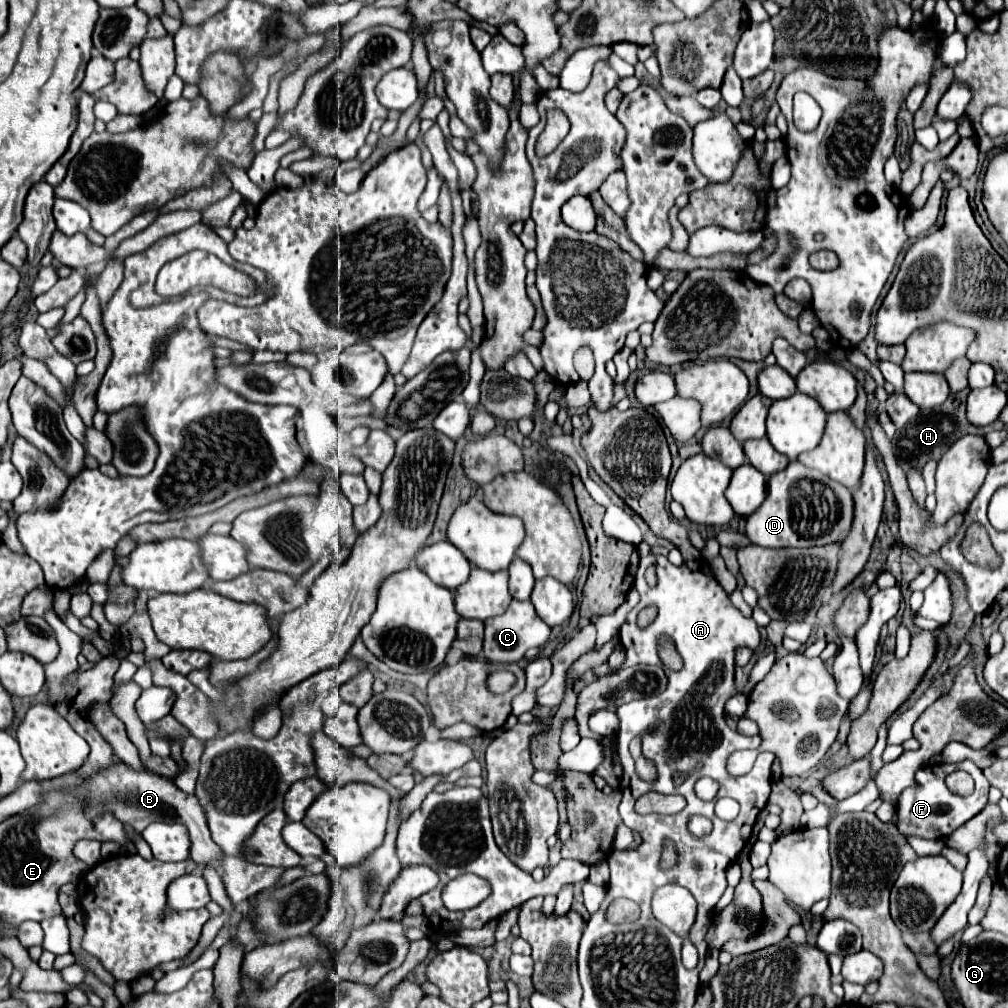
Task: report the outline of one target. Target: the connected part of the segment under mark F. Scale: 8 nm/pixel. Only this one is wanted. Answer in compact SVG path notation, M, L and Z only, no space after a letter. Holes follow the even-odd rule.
M969 759L957 763L957 765L947 765L947 763L933 763L925 765L915 773L915 785L905 789L897 801L897 829L903 833L903 837L923 837L923 839L939 839L951 835L955 829L959 829L963 823L967 823L971 817L975 817L985 805L987 805L987 793L989 793L989 783L985 781L983 771ZM955 769L963 769L971 773L975 779L975 791L971 795L955 795L947 789L945 777L953 773Z

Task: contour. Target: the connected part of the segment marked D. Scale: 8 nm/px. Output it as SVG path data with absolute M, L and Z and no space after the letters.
M791 461L783 471L773 473L767 481L767 499L747 517L745 535L753 545L781 547L815 547L841 541L853 521L853 497L845 485L817 473L799 461Z

